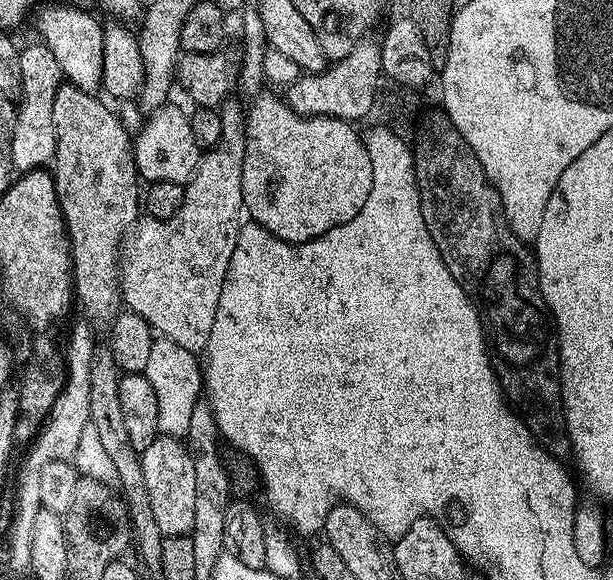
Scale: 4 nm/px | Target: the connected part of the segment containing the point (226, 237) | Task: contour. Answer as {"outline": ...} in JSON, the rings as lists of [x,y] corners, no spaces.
{"outline":[[[229,99],[224,102],[223,105],[219,106],[218,112],[221,117],[221,139],[215,146],[212,148],[209,148],[207,152],[201,156],[200,164],[196,167],[196,173],[192,177],[192,180],[187,182],[187,184],[184,185],[184,202],[182,203],[182,207],[178,207],[178,211],[176,214],[172,216],[171,219],[168,221],[159,221],[158,219],[154,219],[150,216],[145,216],[143,219],[137,220],[134,228],[125,236],[123,242],[122,242],[122,260],[120,263],[120,292],[122,294],[122,301],[125,306],[131,312],[137,313],[138,315],[142,315],[142,319],[146,319],[146,323],[148,325],[151,325],[153,330],[159,336],[162,337],[169,337],[171,341],[174,343],[178,343],[178,347],[184,347],[186,351],[190,353],[199,354],[204,348],[206,347],[206,343],[208,342],[208,336],[210,335],[210,327],[214,327],[214,315],[218,311],[218,299],[222,295],[222,291],[224,290],[224,280],[226,279],[226,275],[228,274],[228,268],[230,267],[230,259],[234,255],[234,247],[236,246],[236,240],[238,239],[238,235],[240,234],[241,228],[242,228],[242,220],[240,221],[240,213],[242,217],[242,210],[244,209],[244,196],[242,195],[242,163],[244,162],[244,113],[242,110],[242,105],[240,109],[240,105],[238,102],[235,101],[235,99]]]}

